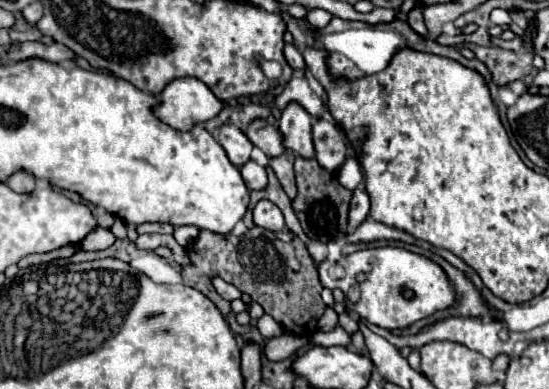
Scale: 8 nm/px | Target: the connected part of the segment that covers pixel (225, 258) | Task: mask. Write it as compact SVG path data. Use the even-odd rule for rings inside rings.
M255 226L243 236L201 230L199 238L187 248L187 254L189 264L181 268L183 284L203 292L221 314L229 314L229 302L215 294L209 286L209 276L221 276L225 282L237 286L243 294L251 296L253 302L261 304L261 308L285 330L299 336L311 336L317 330L317 320L325 312L325 302L321 300L323 286L305 244L301 244L301 240L289 230L269 232Z

